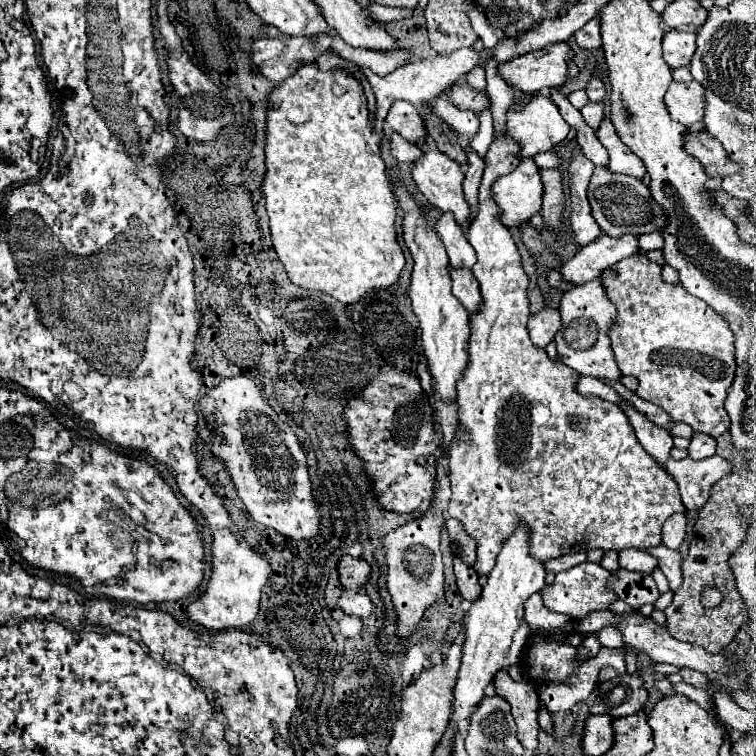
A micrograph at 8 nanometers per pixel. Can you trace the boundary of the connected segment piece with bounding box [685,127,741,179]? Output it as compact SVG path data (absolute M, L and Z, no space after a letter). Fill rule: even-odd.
M705 127L699 129L699 131L687 129L685 151L689 155L693 155L703 165L705 173L711 175L711 177L723 179L727 175L735 175L735 173L741 171L739 163L729 159L723 145L709 131L705 131Z

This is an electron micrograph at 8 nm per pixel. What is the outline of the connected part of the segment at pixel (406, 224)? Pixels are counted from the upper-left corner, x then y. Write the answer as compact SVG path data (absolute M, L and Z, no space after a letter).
M393 183L395 195L399 199L399 207L405 215L403 219L403 237L405 245L411 251L415 261L411 285L409 285L409 299L413 313L417 315L423 335L423 351L429 363L429 373L435 377L435 389L443 397L443 401L455 401L455 383L459 381L459 373L467 365L467 335L469 335L469 313L467 309L451 295L451 277L449 277L449 259L443 251L443 243L439 235L427 225L425 215L417 201L409 195L409 191L401 183Z

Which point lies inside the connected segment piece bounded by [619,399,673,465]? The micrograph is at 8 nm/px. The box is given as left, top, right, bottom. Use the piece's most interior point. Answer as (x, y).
(656, 441)

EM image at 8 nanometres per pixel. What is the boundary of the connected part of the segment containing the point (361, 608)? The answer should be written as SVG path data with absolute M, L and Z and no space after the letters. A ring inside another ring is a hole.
M343 591L341 597L337 599L337 607L347 613L347 615L357 615L361 619L367 619L373 611L373 603L369 601L369 597L361 591L353 593L353 591Z

